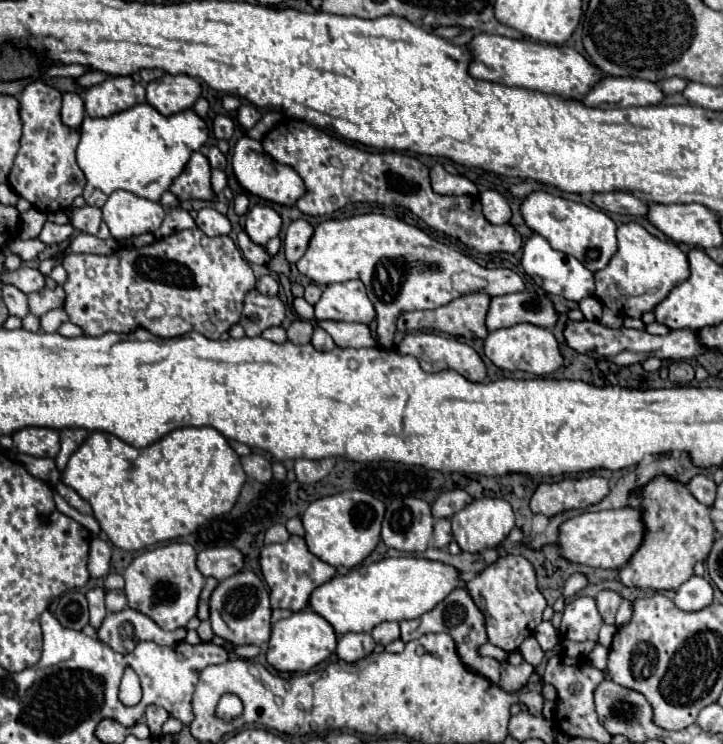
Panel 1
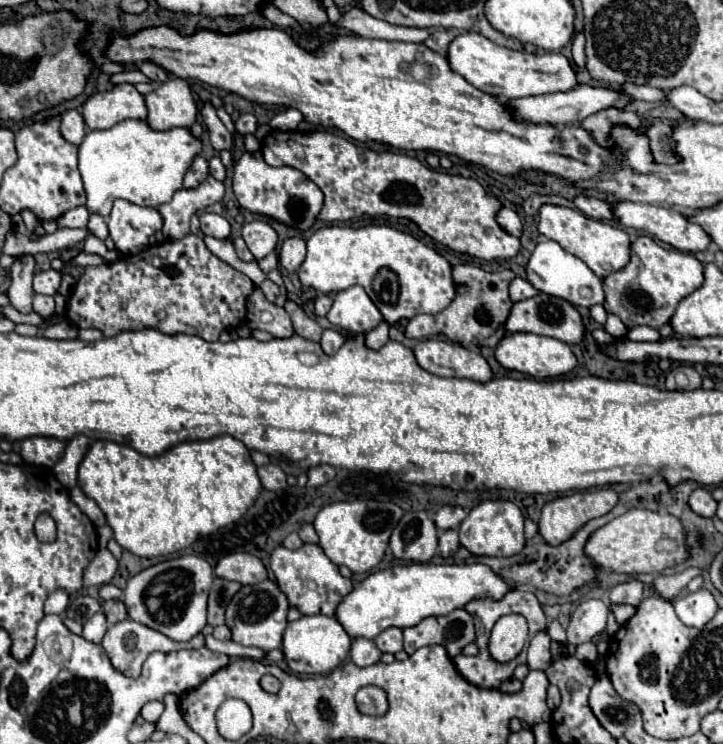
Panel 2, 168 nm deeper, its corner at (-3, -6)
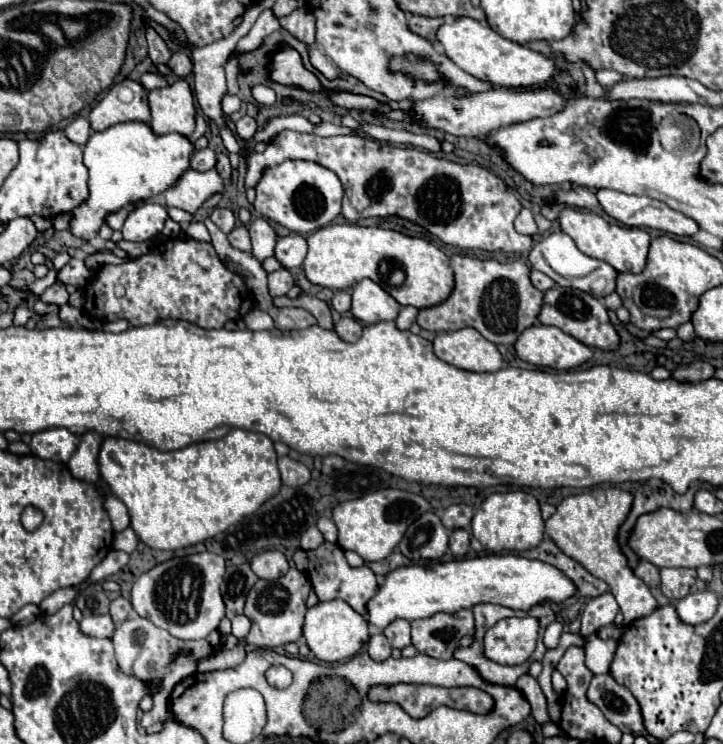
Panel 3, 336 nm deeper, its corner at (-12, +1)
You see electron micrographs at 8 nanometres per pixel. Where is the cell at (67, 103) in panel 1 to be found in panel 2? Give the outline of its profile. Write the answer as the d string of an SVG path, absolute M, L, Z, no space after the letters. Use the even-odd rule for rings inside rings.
M71 109L71 111L63 113L63 117L61 117L61 135L69 143L79 145L83 141L85 133L87 133L87 125L85 125L85 121L83 121L83 117L81 117L79 111Z

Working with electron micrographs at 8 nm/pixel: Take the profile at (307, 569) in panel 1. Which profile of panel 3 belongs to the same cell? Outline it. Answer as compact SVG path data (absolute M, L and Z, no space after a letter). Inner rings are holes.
M324 542L320 548L312 550L312 552L306 552L306 550L298 550L294 554L294 562L296 562L296 568L300 572L304 572L310 582L312 582L312 588L314 592L318 594L318 598L324 602L324 600L334 600L334 598L342 598L346 600L356 612L360 612L362 616L368 616L368 610L366 610L366 604L368 600L378 592L378 580L376 580L376 574L368 568L368 566L360 566L360 568L352 568L348 566L346 558L344 558L344 552L340 550L338 544L330 544L330 542Z

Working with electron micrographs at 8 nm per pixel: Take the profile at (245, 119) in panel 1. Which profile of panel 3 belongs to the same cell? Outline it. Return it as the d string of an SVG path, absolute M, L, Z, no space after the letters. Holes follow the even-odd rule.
M244 116L244 118L240 118L236 122L236 134L238 134L238 138L248 140L248 138L252 138L254 132L256 132L256 120L252 116Z

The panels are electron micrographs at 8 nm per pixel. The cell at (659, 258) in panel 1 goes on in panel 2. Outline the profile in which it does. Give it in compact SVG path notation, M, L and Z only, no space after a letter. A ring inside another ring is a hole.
M641 235L641 237L637 237L637 241L631 243L631 259L629 259L629 263L621 271L611 273L603 281L603 287L605 287L605 293L607 293L607 301L609 301L609 289L613 289L613 283L619 283L621 295L627 289L643 289L647 293L661 293L659 299L655 299L655 303L661 305L659 309L645 311L643 315L633 313L633 315L639 317L639 323L645 323L645 325L651 325L651 327L661 327L661 325L665 325L671 319L677 303L683 297L687 297L689 293L693 293L703 283L703 263L699 263L689 253L675 251L675 249L665 249L665 247L657 245L651 237Z

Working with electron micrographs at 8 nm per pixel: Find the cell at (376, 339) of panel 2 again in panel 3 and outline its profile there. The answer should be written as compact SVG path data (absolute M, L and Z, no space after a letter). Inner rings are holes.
M404 306L404 308L400 310L398 318L396 318L396 326L398 326L400 330L408 330L408 328L410 328L410 324L416 320L416 316L418 316L418 308Z

